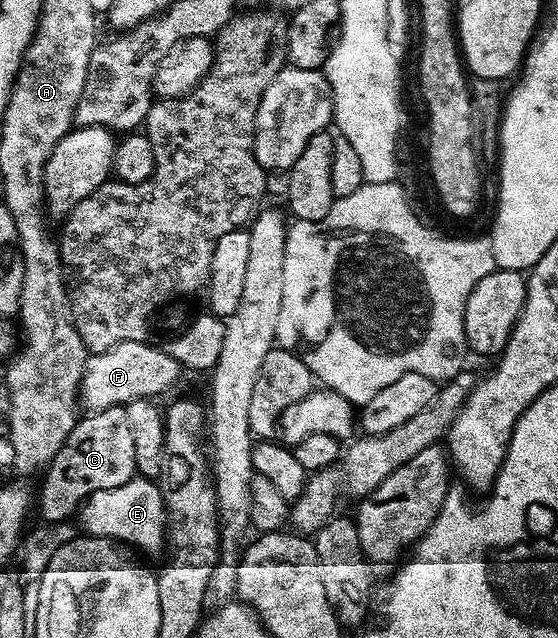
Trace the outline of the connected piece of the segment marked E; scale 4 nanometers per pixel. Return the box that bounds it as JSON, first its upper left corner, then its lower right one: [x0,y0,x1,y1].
[78,476,166,554]

